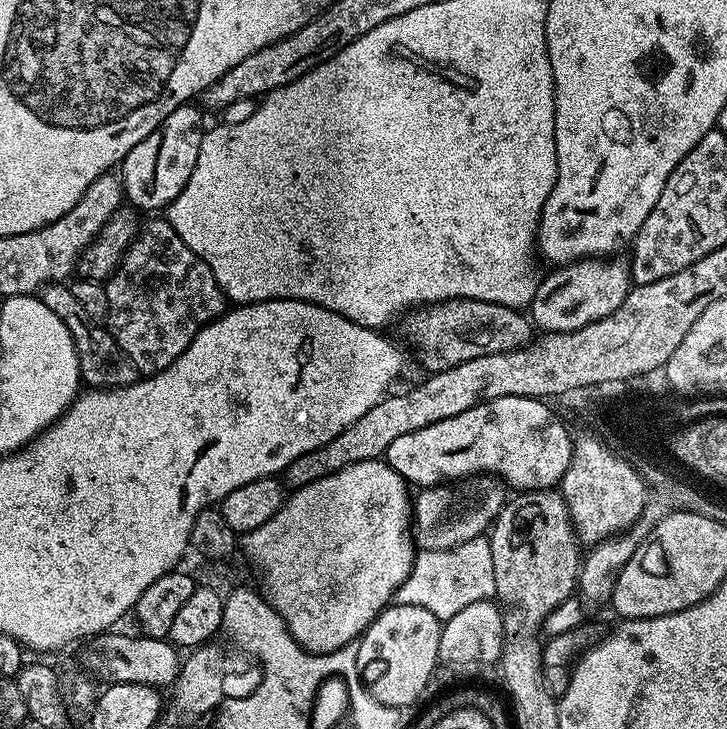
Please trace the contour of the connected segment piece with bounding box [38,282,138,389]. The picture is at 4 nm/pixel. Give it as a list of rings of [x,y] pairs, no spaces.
[[[67,283],[45,284],[38,295],[43,304],[50,306],[50,310],[54,310],[54,314],[58,314],[62,322],[66,322],[66,330],[70,330],[78,354],[80,379],[89,389],[125,388],[138,379],[134,362],[130,362],[126,353],[116,345],[116,339],[107,327],[101,326],[90,318],[86,318],[86,314],[82,314],[82,305],[74,299],[71,287]]]

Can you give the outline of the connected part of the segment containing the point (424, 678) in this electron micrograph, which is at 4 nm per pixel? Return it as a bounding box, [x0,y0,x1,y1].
[356,603,442,710]

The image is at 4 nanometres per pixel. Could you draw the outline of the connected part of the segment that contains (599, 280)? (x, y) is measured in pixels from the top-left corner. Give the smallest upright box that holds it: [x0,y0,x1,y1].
[530,258,633,333]

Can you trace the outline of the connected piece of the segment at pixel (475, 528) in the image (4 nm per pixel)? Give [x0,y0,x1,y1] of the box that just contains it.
[412,474,504,550]

